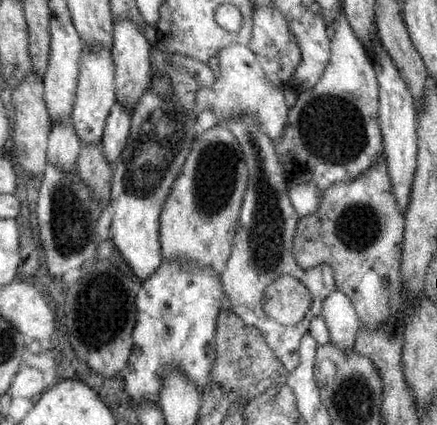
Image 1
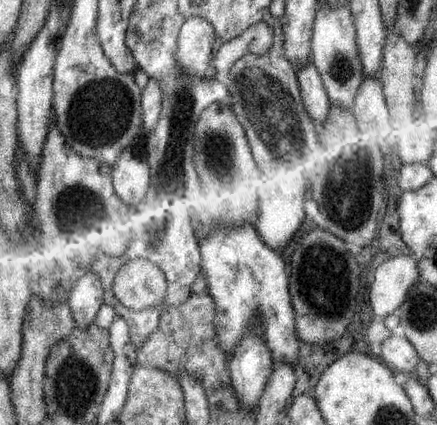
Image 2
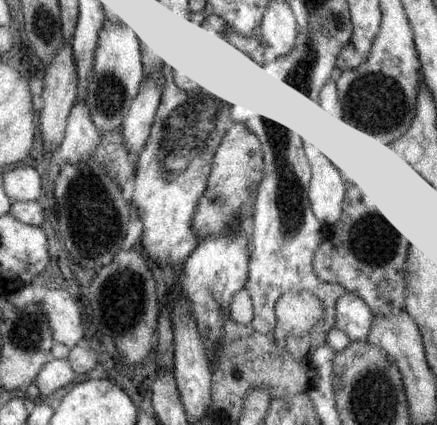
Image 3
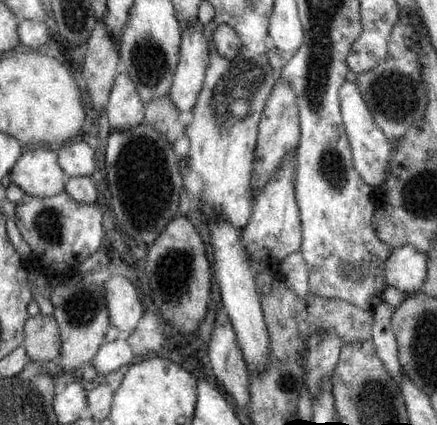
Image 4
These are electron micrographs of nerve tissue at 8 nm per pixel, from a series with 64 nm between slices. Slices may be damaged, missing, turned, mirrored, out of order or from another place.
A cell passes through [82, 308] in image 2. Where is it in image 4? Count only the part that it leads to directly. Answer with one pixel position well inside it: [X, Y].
[406, 269]

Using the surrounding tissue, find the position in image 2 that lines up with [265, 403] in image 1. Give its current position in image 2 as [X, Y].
[163, 389]

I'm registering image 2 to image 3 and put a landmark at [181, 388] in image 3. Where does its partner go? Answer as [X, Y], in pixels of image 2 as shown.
[265, 357]

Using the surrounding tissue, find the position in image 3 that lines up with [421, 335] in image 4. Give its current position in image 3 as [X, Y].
[359, 378]

